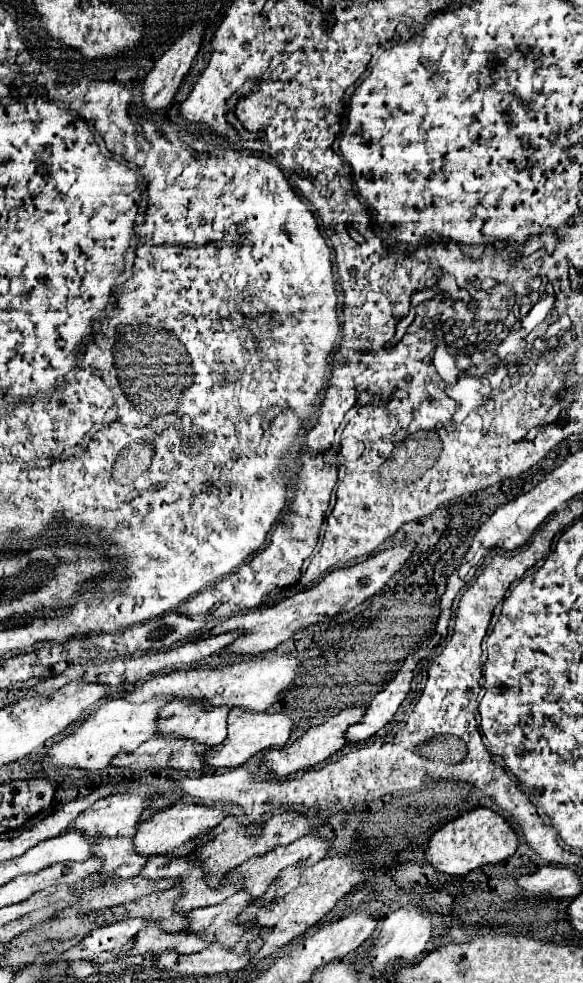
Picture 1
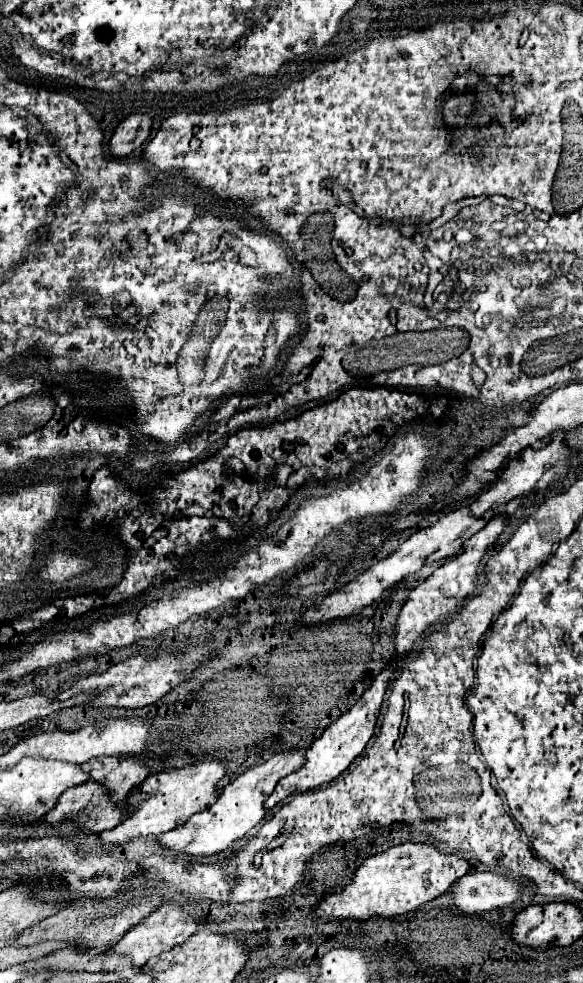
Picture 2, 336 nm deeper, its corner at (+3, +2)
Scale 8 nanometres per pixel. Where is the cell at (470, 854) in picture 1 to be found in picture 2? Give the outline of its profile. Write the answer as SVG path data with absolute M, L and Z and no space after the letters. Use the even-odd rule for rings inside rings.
M403 842L377 856L367 858L361 868L355 872L353 882L329 898L325 898L315 914L319 920L331 918L355 918L367 920L369 916L397 916L415 910L421 904L447 892L453 882L471 872L471 864L455 854L443 854L431 844L421 842Z

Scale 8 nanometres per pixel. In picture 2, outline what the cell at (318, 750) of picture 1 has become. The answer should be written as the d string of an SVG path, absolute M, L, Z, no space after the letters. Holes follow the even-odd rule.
M307 748L277 752L267 762L249 768L239 778L235 778L231 784L227 784L219 792L219 796L213 804L209 804L205 810L193 814L185 824L173 828L171 832L161 834L159 842L165 844L167 848L171 848L173 852L193 854L193 856L213 856L217 852L225 852L235 840L249 834L265 818L265 814L267 814L267 810L263 806L265 800L271 796L275 784L283 776L289 776L297 768L303 768L305 752L307 752Z

